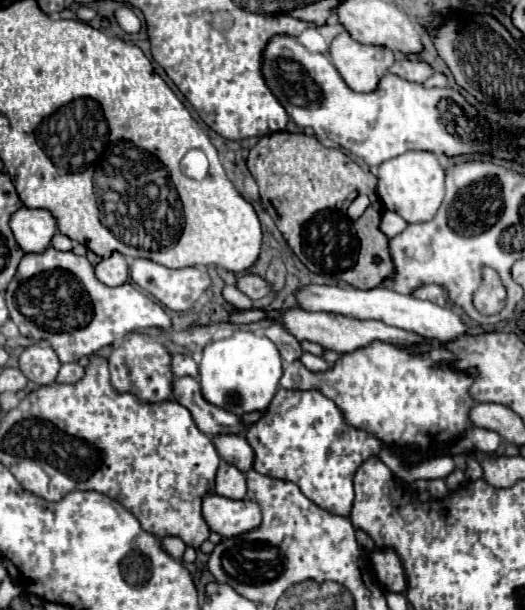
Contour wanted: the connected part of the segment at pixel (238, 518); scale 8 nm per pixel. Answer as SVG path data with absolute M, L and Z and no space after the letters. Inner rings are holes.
M208 493L202 499L202 517L210 531L222 537L234 537L246 533L262 521L260 505L248 499L228 499L216 493Z

